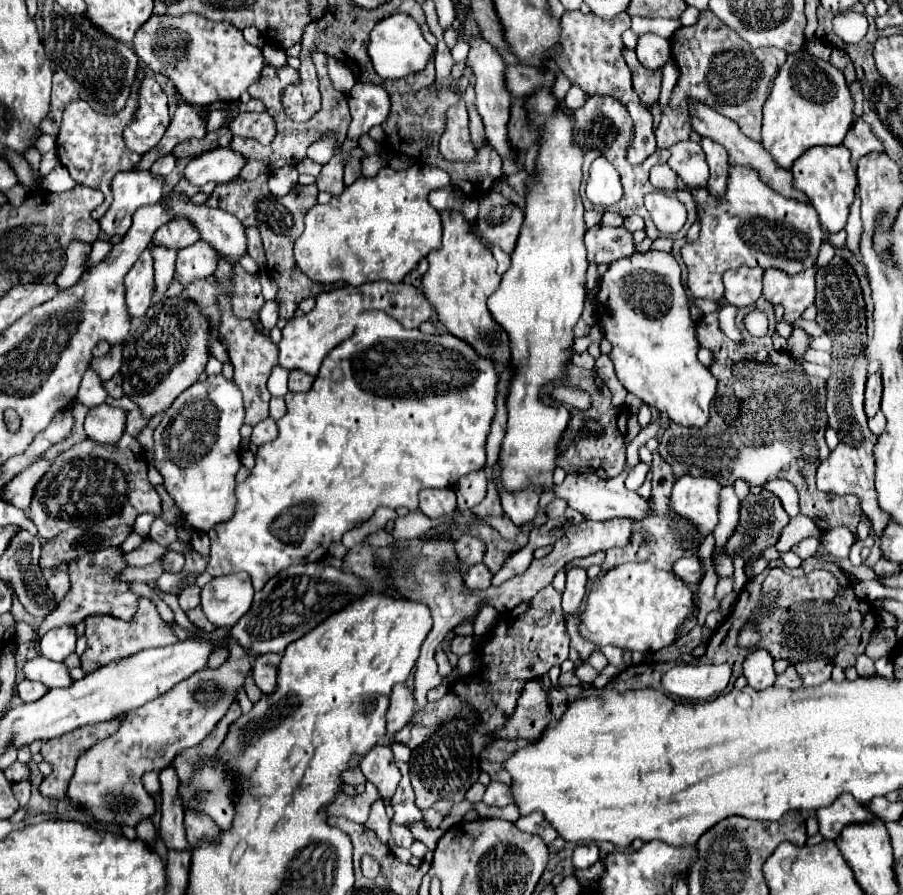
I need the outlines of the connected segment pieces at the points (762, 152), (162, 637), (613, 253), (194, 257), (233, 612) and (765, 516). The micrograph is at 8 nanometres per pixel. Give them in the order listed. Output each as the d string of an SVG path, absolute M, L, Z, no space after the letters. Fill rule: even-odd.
M691 104L691 116L693 116L693 130L699 132L699 136L711 138L713 142L721 144L721 146L727 150L729 162L731 162L733 166L749 166L749 168L753 168L753 170L759 174L759 178L761 178L765 184L769 184L775 192L779 192L779 194L783 194L783 196L787 196L787 198L793 198L793 200L797 200L797 202L811 204L811 200L809 200L801 190L797 190L797 188L793 186L793 174L791 174L791 170L779 170L779 166L775 166L771 154L767 154L767 150L763 148L763 144L757 142L757 140L747 138L733 120L721 116L719 112L715 112L715 110L711 110L711 108L703 106L703 104Z
M139 598L139 608L137 614L125 622L125 620L117 620L113 616L105 616L105 614L97 614L97 616L89 616L85 620L85 634L87 634L87 650L81 656L83 664L81 668L85 672L93 672L101 666L105 666L107 662L115 660L115 658L123 658L123 656L131 656L143 648L159 648L159 646L169 646L175 644L177 638L173 636L173 632L167 628L167 624L161 620L157 606L149 600L149 598Z
M597 224L587 230L585 234L585 246L589 260L595 264L611 264L619 258L629 256L635 250L631 232L627 232L623 226L613 228L613 226L603 226Z
M203 240L179 250L175 274L173 274L173 280L165 294L179 296L193 280L211 276L215 270L215 262L217 262L215 250L211 250L211 246L207 246L207 242L203 242Z
M247 574L213 578L201 592L201 608L215 626L233 626L251 608L253 584Z
M771 492L747 496L741 504L741 520L735 534L727 542L727 554L741 554L743 558L755 556L767 546L773 546L781 528L789 522L779 498Z

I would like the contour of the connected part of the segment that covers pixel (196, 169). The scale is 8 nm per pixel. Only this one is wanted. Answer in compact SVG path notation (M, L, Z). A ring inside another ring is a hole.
M219 148L193 158L185 168L185 178L193 186L203 186L207 182L221 184L239 176L243 164L245 160L239 154L229 148Z

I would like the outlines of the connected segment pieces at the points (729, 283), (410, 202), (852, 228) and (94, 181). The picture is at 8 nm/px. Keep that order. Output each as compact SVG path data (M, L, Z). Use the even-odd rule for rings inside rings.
M741 266L735 270L727 270L727 274L723 274L725 300L739 308L753 304L761 296L761 276L763 268L759 266Z
M427 164L407 170L385 168L375 178L357 178L329 204L313 206L305 214L305 230L295 242L295 262L313 282L337 280L349 286L387 280L401 282L419 260L441 242L439 212L427 202L427 194L451 184L451 176Z
M855 190L855 200L851 204L851 212L845 224L845 232L847 232L847 248L861 260L859 254L859 234L861 234L861 216L859 216L859 194Z
M139 68L139 80L135 80L131 98L127 100L127 106L115 118L97 114L83 100L71 102L71 106L67 106L67 110L63 114L61 132L57 136L57 156L59 156L59 162L69 170L71 178L77 184L97 188L105 194L105 202L101 206L97 206L91 214L95 220L99 220L113 202L113 192L111 192L113 176L121 170L133 170L137 166L137 160L141 160L139 154L127 150L121 134L123 134L123 128L127 126L127 122L131 122L131 118L133 118L133 112L137 106L137 88L139 88L139 82L143 80L143 76L145 76L145 72L143 72L143 68Z

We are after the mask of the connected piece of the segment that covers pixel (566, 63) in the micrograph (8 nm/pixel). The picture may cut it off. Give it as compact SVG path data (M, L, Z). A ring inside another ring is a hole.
M565 12L561 16L561 34L559 34L559 50L553 56L557 68L577 84L585 94L603 94L619 98L629 110L635 130L633 140L627 146L627 160L631 164L639 164L655 150L655 134L653 134L653 118L651 112L639 102L631 86L631 70L623 60L623 30L631 28L631 20L595 20L595 16L583 12Z

